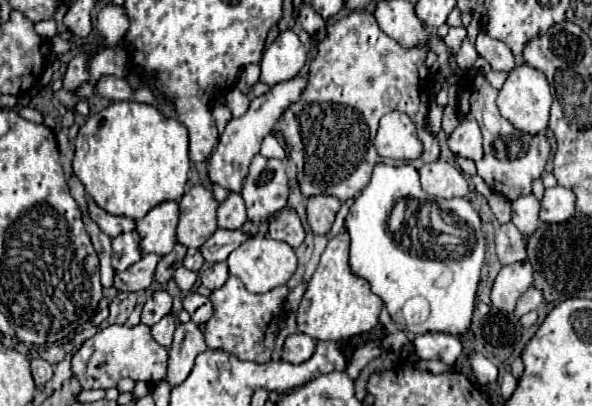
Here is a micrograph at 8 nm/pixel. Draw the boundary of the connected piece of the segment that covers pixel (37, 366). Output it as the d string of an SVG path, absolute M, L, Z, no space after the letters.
M36 358L32 360L32 376L34 376L34 382L40 386L40 384L46 384L54 374L54 368L52 364L48 364L46 360L42 358Z

